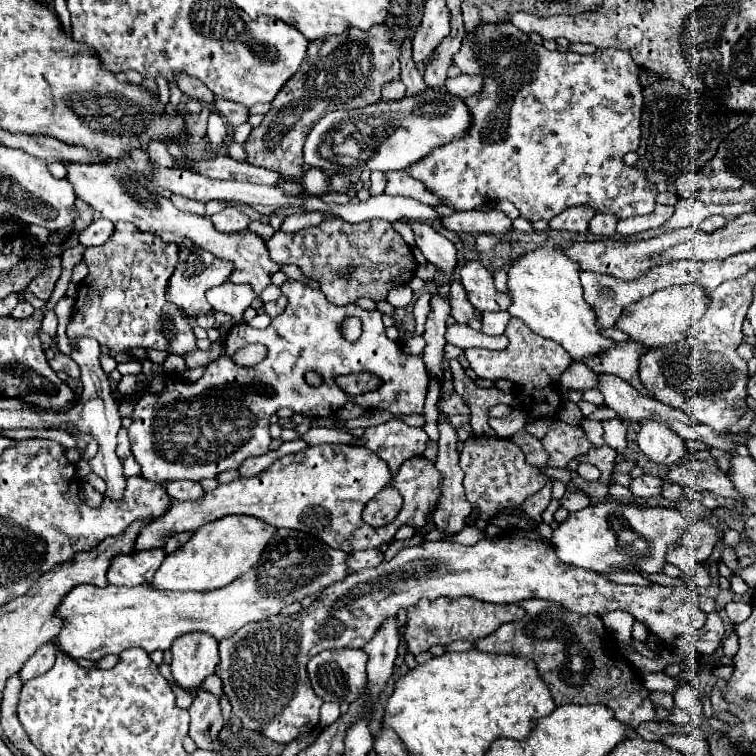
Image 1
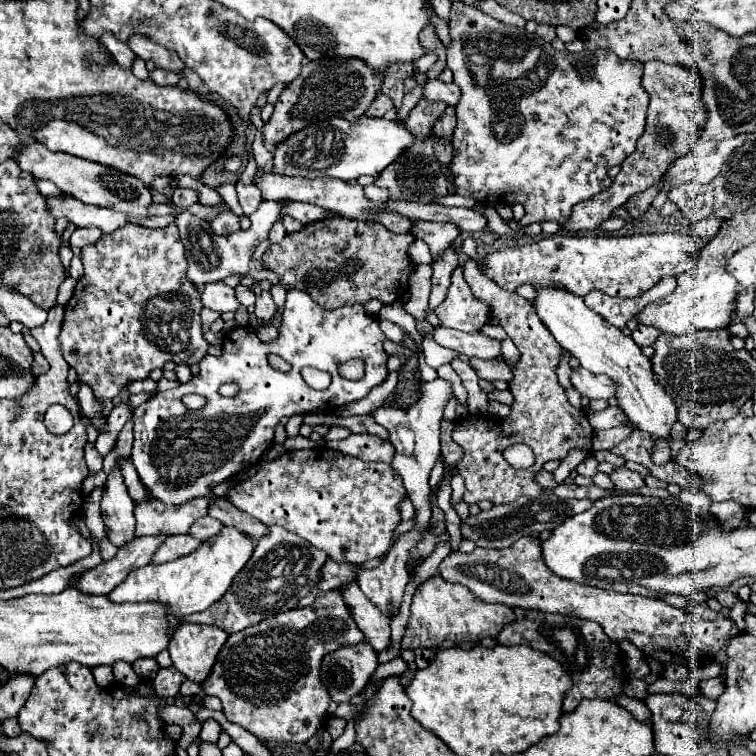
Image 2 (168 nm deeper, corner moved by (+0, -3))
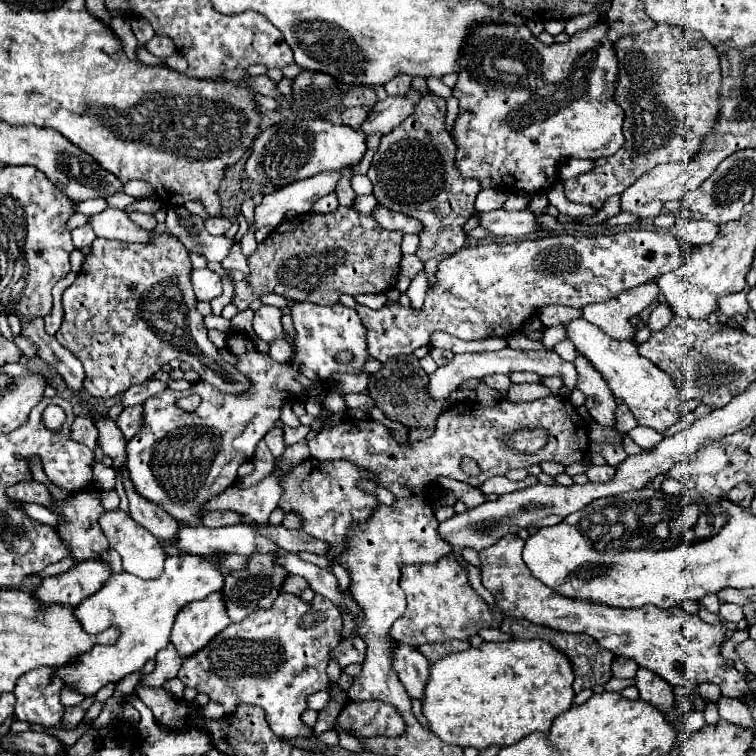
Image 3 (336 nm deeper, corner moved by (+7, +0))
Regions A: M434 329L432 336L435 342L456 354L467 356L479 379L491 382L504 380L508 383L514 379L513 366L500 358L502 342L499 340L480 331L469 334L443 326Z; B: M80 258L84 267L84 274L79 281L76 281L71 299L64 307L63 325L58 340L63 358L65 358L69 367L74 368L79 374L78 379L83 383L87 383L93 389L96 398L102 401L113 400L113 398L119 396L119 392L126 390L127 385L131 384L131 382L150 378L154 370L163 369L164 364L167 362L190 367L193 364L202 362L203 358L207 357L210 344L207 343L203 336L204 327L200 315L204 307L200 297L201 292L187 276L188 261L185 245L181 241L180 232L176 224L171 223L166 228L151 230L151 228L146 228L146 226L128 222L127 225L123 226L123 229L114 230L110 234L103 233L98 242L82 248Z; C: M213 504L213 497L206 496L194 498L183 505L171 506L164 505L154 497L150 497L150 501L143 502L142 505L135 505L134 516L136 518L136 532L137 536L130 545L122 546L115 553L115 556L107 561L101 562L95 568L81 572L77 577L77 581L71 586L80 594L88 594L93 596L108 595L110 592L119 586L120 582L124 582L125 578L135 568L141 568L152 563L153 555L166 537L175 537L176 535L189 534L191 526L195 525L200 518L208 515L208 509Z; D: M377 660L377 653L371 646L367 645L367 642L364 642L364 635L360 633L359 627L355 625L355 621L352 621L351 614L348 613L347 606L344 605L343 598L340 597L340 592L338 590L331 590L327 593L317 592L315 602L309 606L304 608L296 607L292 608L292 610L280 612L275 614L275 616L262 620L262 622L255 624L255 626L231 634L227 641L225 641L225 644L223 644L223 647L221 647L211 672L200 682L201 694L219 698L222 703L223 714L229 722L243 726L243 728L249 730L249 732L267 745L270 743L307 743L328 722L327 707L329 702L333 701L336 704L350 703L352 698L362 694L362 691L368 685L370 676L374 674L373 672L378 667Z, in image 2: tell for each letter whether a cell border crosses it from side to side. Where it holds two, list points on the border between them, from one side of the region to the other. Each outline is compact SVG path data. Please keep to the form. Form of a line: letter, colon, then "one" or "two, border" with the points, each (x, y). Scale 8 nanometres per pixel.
A: two, border (500, 358), (485, 359), (470, 359)
B: one
C: two, border (137, 536), (163, 535), (165, 537)
D: two, border (363, 641), (334, 649), (328, 652), (322, 659), (319, 675), (332, 700)

